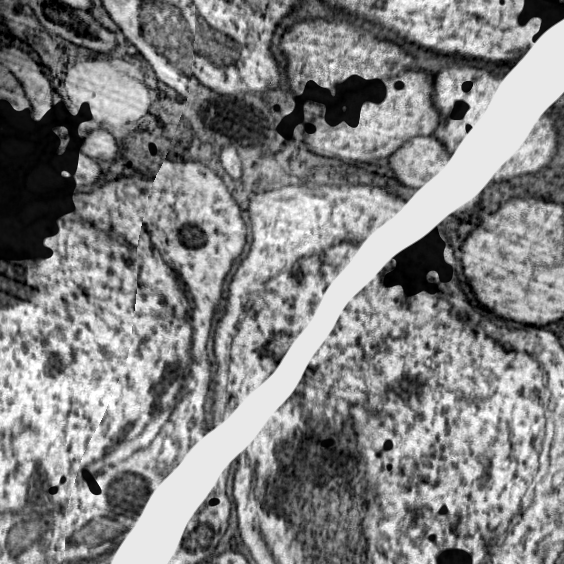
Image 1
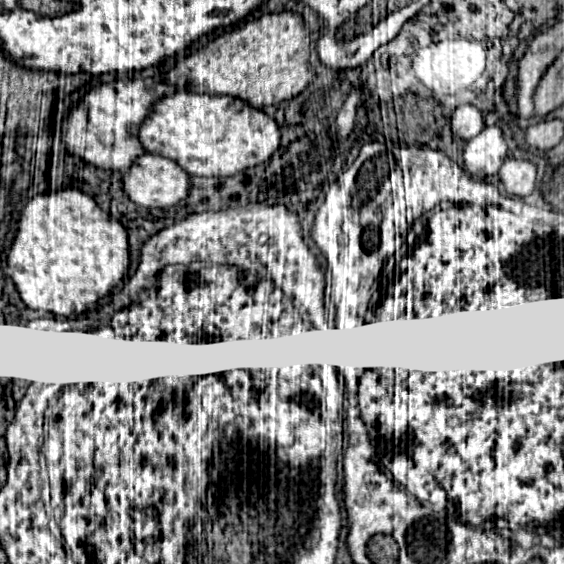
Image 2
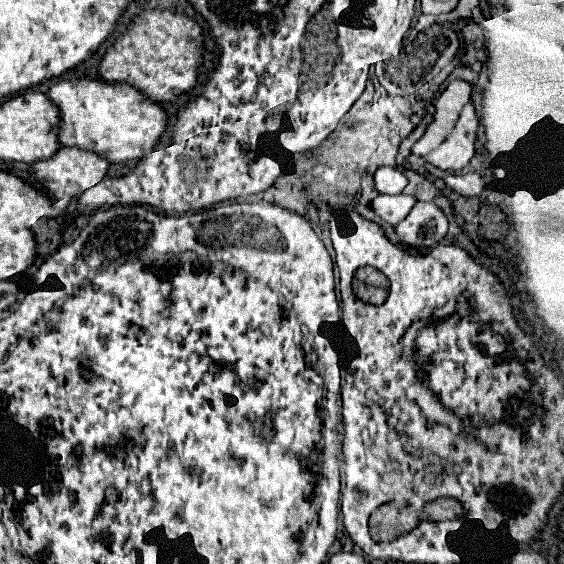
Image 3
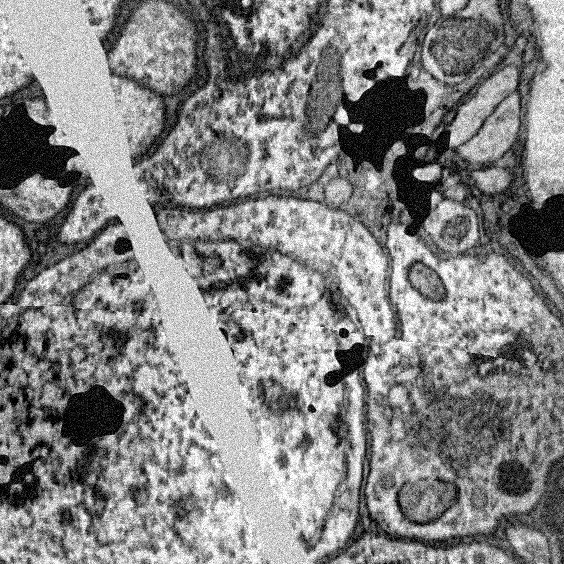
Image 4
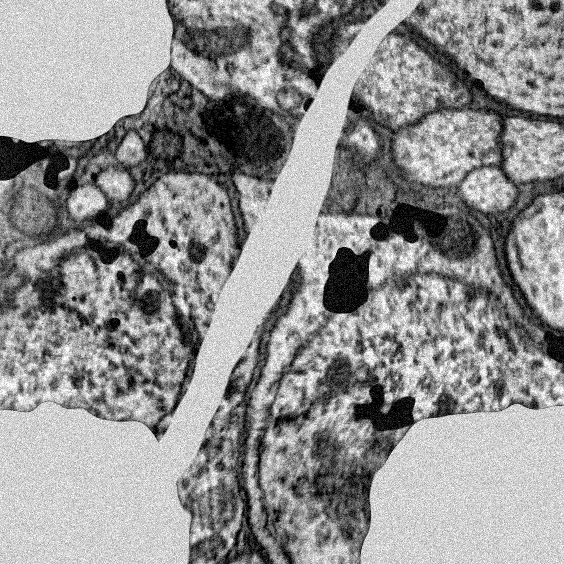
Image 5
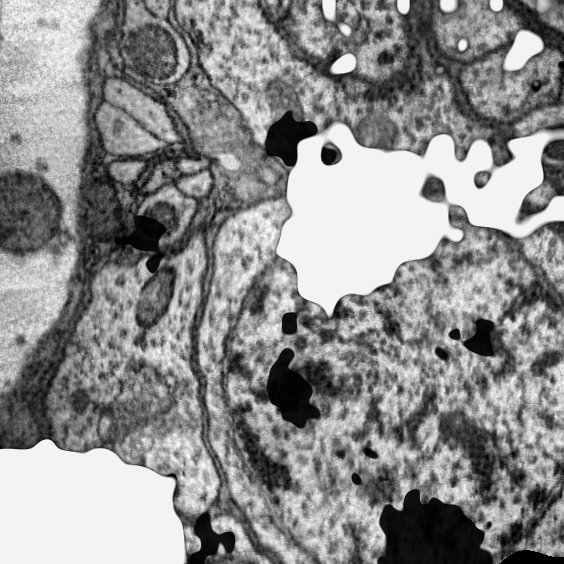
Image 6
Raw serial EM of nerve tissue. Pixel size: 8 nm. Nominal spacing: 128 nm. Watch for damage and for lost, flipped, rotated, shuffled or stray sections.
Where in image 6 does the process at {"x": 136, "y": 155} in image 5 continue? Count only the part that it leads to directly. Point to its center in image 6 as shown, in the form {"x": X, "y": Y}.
{"x": 189, "y": 166}

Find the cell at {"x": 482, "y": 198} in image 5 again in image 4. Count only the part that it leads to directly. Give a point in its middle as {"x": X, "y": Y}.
{"x": 34, "y": 194}

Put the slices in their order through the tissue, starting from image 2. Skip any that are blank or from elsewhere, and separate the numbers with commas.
2, 1, 5, 3, 4, 6

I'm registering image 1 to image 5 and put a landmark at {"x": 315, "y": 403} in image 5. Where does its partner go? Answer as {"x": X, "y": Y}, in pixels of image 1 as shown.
{"x": 259, "y": 373}

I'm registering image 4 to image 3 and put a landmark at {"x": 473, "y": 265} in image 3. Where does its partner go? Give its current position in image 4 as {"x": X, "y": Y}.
{"x": 513, "y": 255}

